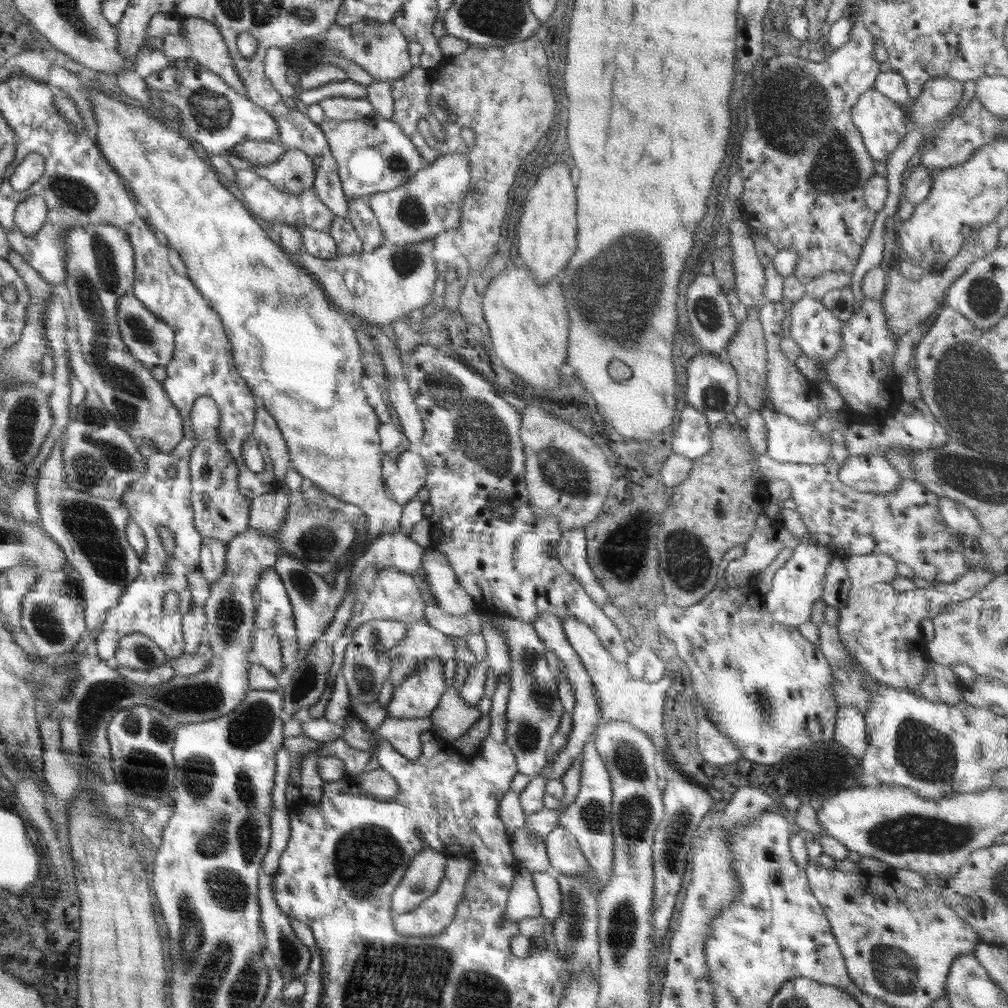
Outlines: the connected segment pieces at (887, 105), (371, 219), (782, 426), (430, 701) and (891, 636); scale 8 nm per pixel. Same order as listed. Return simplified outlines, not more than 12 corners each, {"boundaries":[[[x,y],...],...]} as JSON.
{"boundaries":[[[872,88],[851,108],[868,154],[886,160],[907,135],[900,104]],[[369,198],[348,200],[350,219],[366,249],[383,242]],[[770,406],[765,454],[779,463],[824,464],[829,434]],[[426,659],[400,681],[388,716],[429,718],[447,689],[443,663]],[[886,553],[844,561],[851,582],[836,627],[881,684],[911,690],[929,660],[922,620],[998,576],[900,592]]]}

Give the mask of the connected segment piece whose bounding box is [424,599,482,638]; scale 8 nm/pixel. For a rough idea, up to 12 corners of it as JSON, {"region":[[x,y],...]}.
{"region":[[425,601],[425,619],[447,637],[480,634],[475,611],[452,616]]}

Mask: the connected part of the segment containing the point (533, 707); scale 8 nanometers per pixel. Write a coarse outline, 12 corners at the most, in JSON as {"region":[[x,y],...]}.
{"region":[[493,620],[509,648],[505,743],[520,774],[548,764],[565,710],[532,623]]}

